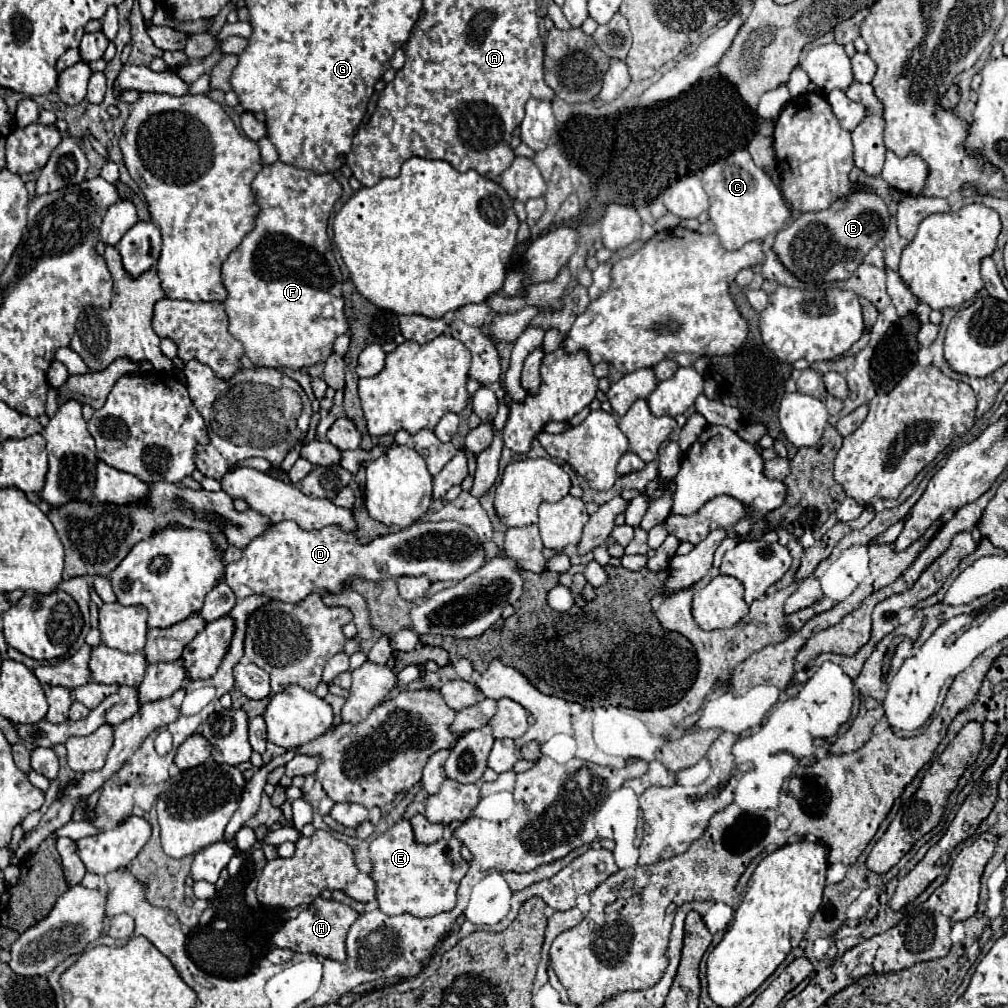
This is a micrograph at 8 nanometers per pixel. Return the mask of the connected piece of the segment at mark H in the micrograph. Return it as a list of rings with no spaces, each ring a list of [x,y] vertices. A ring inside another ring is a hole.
[[[317,897],[309,907],[305,907],[295,919],[289,919],[275,935],[273,935],[273,945],[277,947],[285,947],[299,953],[315,953],[333,961],[343,963],[347,959],[345,953],[345,935],[349,931],[349,927],[355,923],[357,919],[357,911],[353,911],[349,905],[345,903],[337,903],[333,899],[323,899]]]

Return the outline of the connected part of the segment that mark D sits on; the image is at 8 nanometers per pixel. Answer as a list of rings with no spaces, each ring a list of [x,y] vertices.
[[[281,521],[273,525],[271,529],[267,529],[263,535],[259,535],[257,539],[253,539],[249,547],[243,551],[241,561],[225,567],[225,581],[235,591],[237,599],[259,593],[259,595],[267,595],[269,599],[279,599],[285,603],[299,603],[311,591],[319,591],[321,595],[325,591],[341,591],[355,575],[369,579],[369,581],[401,577],[401,575],[427,575],[431,581],[445,581],[445,579],[461,581],[467,575],[475,573],[479,567],[483,567],[483,563],[485,563],[485,551],[475,531],[455,521],[415,523],[399,533],[377,537],[369,545],[359,545],[353,533],[345,533],[335,525],[323,527],[321,531],[303,531],[293,521]]]

